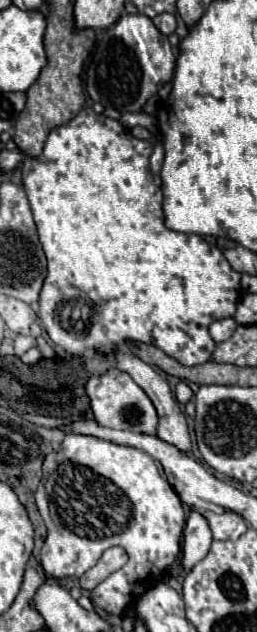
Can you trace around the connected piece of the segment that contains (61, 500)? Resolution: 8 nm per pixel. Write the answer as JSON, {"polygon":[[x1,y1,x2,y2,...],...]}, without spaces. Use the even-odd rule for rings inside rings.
{"polygon":[[67,434,61,450,45,456,43,478,35,492,35,504,47,526,47,536,41,548,41,566,49,576,81,576,85,570,95,566,101,554,111,546,121,546,129,554,129,560,121,570,113,572,91,590,91,602,103,608,107,614,123,616,141,594,159,582,159,578,181,554,181,536,185,524,183,504,171,484,159,474,155,460,137,448,111,444,93,436]]}

